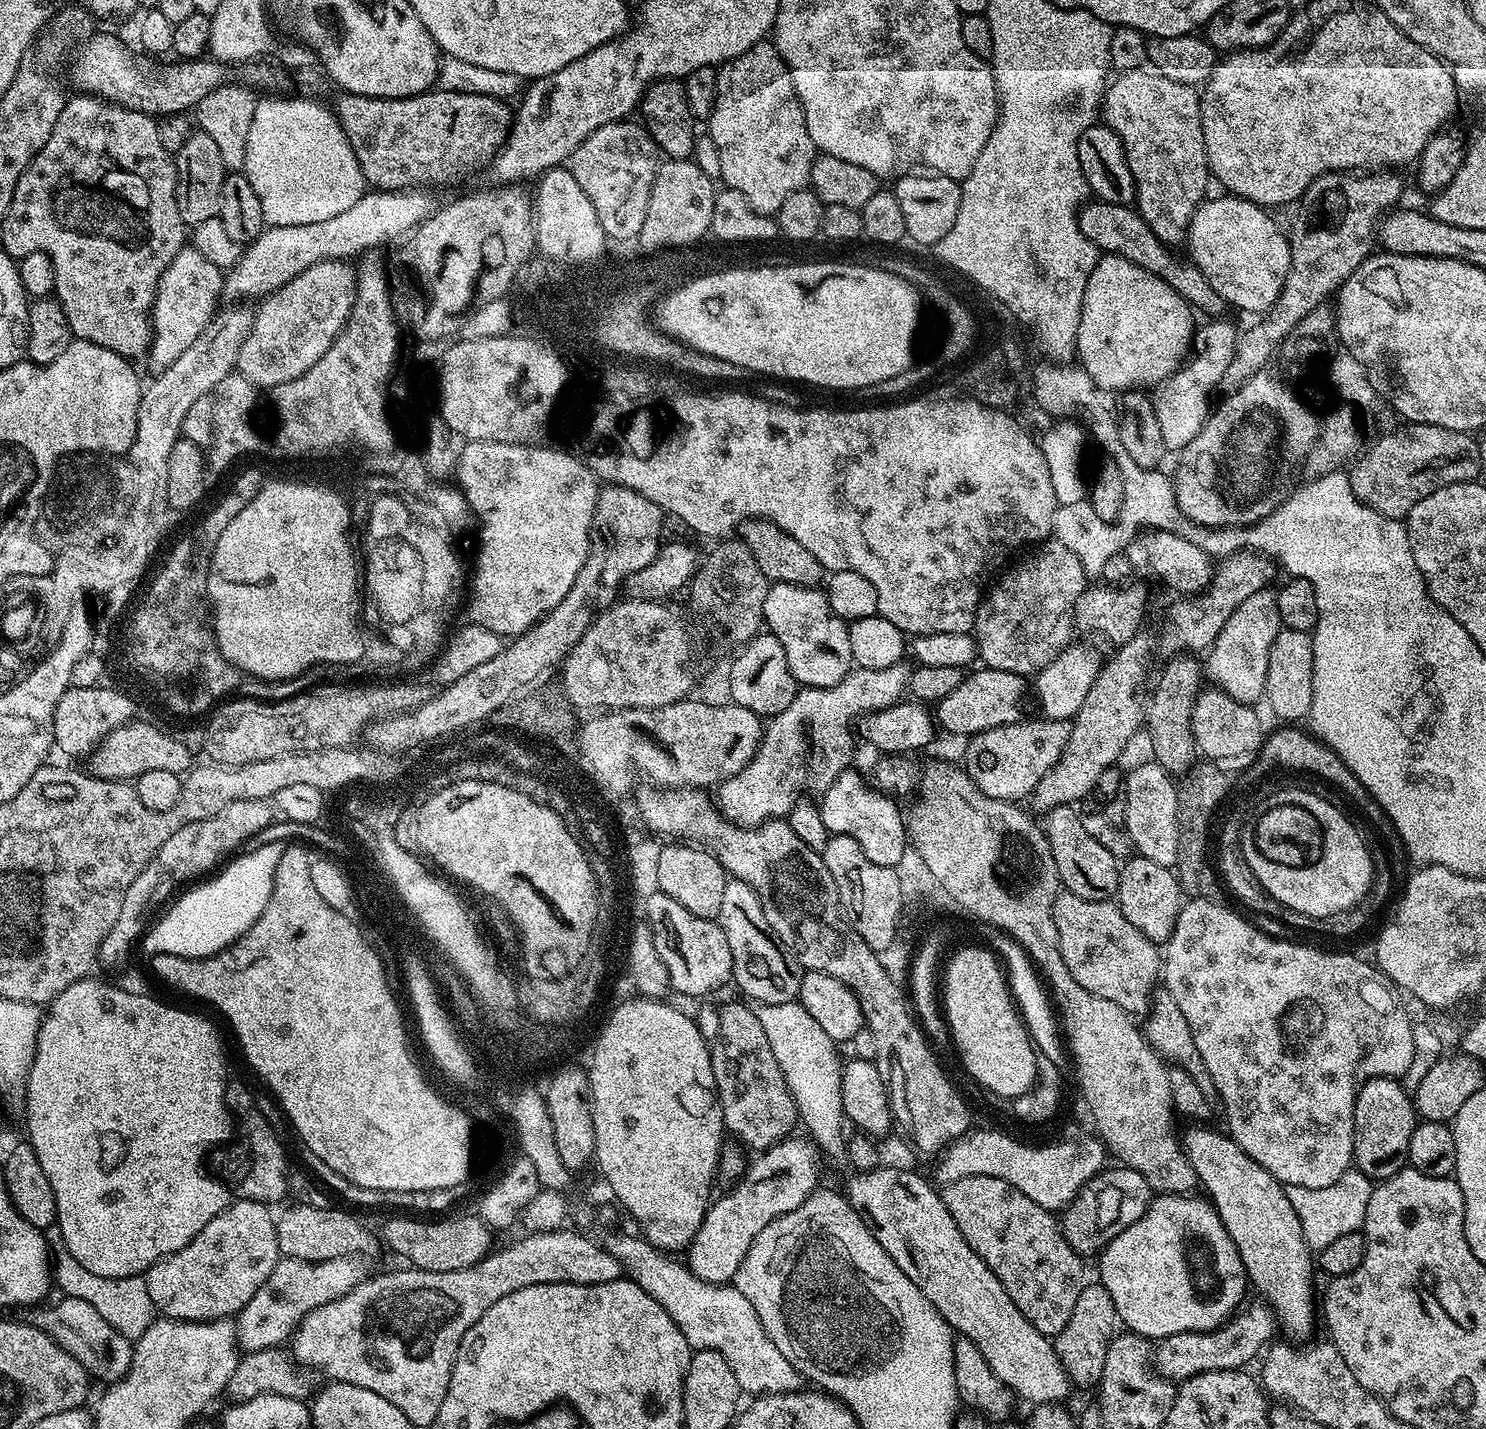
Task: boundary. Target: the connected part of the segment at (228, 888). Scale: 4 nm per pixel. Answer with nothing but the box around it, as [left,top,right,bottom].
[141,838,289,959]

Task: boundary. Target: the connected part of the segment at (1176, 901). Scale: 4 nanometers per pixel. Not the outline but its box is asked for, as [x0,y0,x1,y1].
[1115,854,1186,946]

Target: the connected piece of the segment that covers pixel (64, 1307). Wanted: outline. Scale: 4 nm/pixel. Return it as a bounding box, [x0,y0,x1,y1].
[14,1295,133,1385]

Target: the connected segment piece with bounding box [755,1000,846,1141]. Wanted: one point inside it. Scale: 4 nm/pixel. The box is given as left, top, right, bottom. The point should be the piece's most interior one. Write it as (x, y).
(810, 1064)

